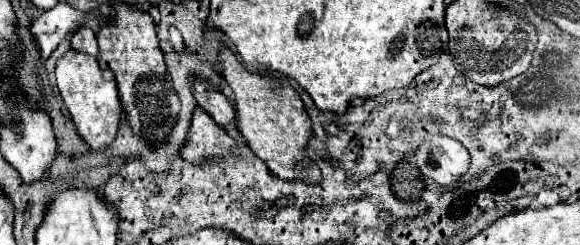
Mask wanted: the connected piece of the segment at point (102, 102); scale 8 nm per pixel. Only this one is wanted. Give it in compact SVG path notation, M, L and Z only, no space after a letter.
M70 50L56 64L56 80L58 80L60 96L76 126L76 134L88 144L90 150L96 152L108 150L118 134L118 126L122 118L122 106L120 106L114 74L110 70L102 72L94 56L78 54Z

